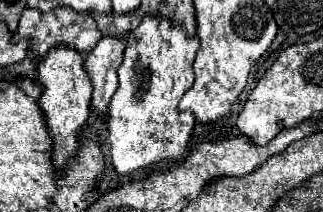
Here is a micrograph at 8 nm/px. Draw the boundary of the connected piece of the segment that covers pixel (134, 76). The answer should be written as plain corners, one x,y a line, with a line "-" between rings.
145,16
141,24
129,32
127,36
127,48
123,64
119,66
119,88
115,96
111,98
109,112
107,112
107,142
113,156
113,166
117,174
131,174
139,168
147,168
155,162
171,160
177,162
187,154
189,136
195,124
195,118
191,112
179,110
179,100
183,94
193,86
193,62
195,54
199,50
199,38
189,38
179,22
157,18
157,16

